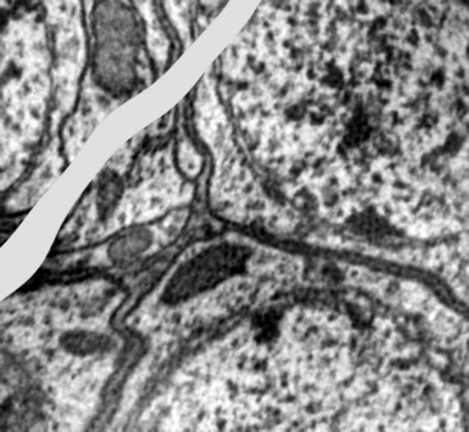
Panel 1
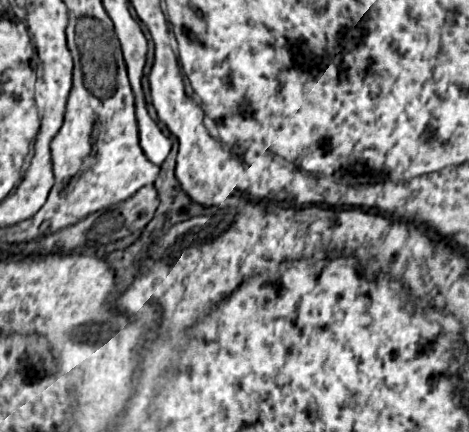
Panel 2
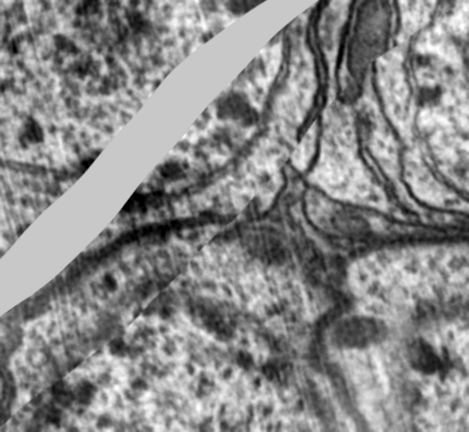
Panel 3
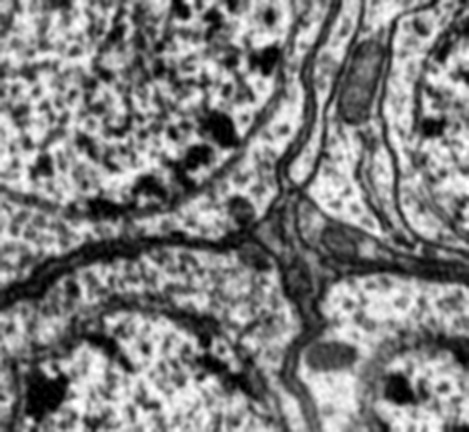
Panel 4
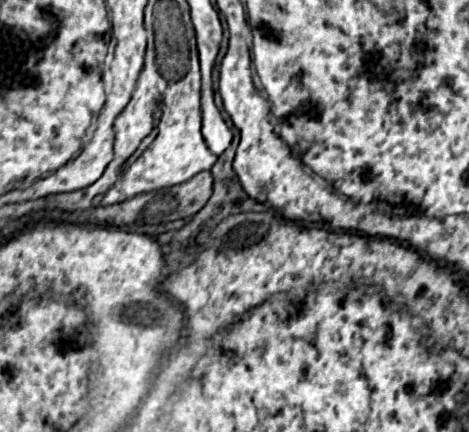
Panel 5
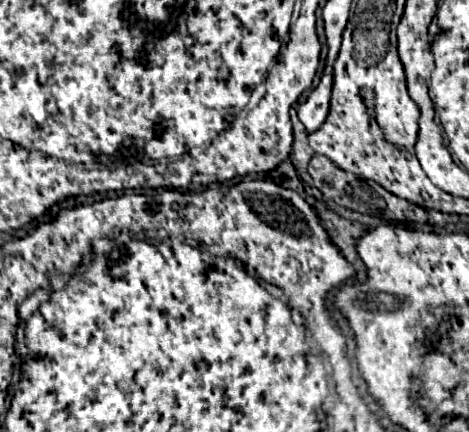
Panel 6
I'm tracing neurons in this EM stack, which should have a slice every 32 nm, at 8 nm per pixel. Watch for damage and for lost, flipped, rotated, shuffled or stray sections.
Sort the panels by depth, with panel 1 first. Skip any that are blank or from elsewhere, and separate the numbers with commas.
1, 6, 2, 5, 3, 4

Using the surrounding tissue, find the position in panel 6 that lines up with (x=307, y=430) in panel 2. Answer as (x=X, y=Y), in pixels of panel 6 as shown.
(x=176, y=415)

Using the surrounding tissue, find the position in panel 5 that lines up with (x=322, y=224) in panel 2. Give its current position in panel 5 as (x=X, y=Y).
(x=353, y=250)

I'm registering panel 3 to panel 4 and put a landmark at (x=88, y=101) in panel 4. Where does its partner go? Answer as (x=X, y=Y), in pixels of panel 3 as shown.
(x=72, y=66)

